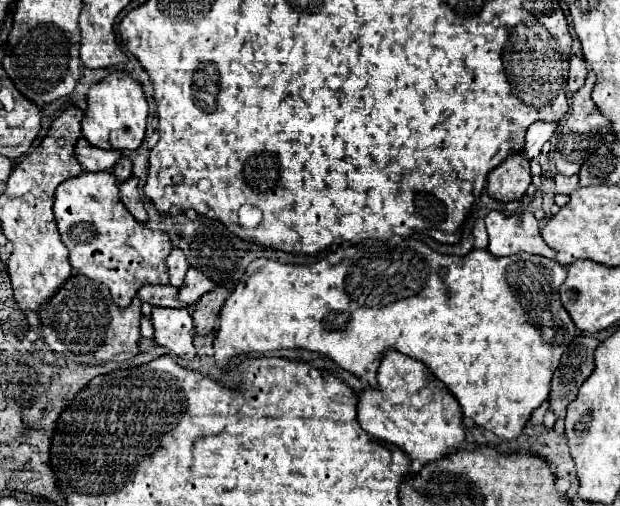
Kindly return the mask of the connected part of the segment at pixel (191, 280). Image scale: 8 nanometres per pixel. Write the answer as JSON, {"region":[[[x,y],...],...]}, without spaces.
{"region":[[[190,268],[186,272],[184,284],[182,284],[180,292],[178,292],[178,300],[188,302],[188,304],[194,304],[202,294],[210,292],[214,286],[216,286],[216,282],[212,278],[206,278],[204,272],[200,272],[196,268]]]}

